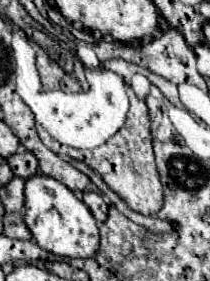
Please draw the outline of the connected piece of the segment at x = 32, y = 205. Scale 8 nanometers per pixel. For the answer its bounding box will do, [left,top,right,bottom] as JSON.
[25,175,99,257]

